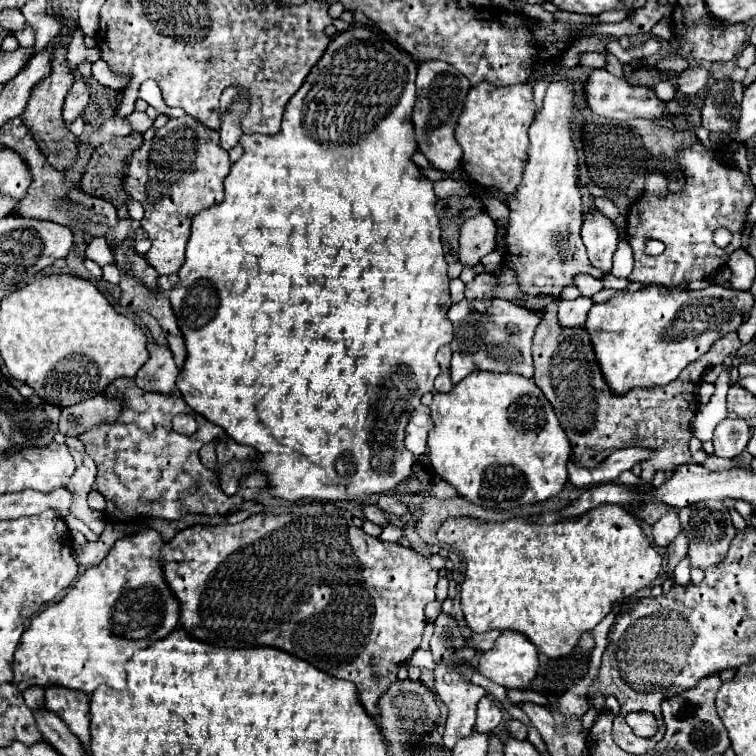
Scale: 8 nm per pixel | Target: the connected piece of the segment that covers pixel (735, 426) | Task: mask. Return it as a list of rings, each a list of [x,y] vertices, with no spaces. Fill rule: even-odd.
[[[725,418],[715,428],[715,436],[713,436],[715,454],[725,458],[735,458],[745,450],[749,438],[751,438],[751,432],[745,420]]]

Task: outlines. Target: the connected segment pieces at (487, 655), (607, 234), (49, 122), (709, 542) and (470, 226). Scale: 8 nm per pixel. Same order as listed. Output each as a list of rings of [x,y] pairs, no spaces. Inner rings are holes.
[[[507,630],[497,638],[491,650],[483,652],[479,658],[479,670],[483,676],[505,688],[527,688],[539,670],[539,650],[531,644],[531,640],[527,640],[527,636]]]
[[[595,206],[591,210],[591,216],[585,216],[581,236],[589,254],[589,262],[607,274],[611,272],[611,258],[617,250],[619,232],[613,220],[607,218],[601,210],[597,210]]]
[[[63,46],[57,48],[57,52],[55,52],[55,56],[53,56],[53,62],[51,62],[51,64],[53,64],[51,76],[47,76],[47,80],[43,80],[39,86],[33,88],[31,100],[27,102],[27,108],[25,108],[25,112],[21,114],[23,124],[31,130],[33,140],[37,142],[39,150],[45,154],[47,162],[53,164],[53,166],[59,168],[59,170],[63,170],[63,168],[67,170],[67,168],[73,164],[73,160],[77,158],[77,142],[75,142],[77,136],[71,134],[71,132],[65,128],[65,122],[63,122],[63,118],[61,118],[63,100],[65,100],[67,90],[71,88],[71,84],[73,84],[73,80],[75,80],[73,72],[67,68],[65,52],[67,52],[67,50],[65,50]]]
[[[703,502],[703,504],[691,504],[687,508],[679,510],[683,532],[687,532],[687,538],[691,540],[687,558],[691,562],[691,568],[707,570],[709,566],[715,566],[725,560],[725,554],[729,550],[731,540],[735,538],[737,530],[729,518],[729,510],[721,502]]]
[[[483,212],[477,218],[469,218],[461,226],[459,260],[463,264],[477,264],[483,256],[491,254],[497,246],[497,220]]]

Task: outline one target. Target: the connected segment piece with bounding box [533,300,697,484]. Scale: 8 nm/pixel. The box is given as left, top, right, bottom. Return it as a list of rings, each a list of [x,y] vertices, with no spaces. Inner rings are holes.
[[[553,300],[553,302],[547,306],[545,316],[543,316],[541,324],[537,326],[537,332],[535,332],[535,338],[533,338],[533,362],[535,362],[535,384],[543,390],[543,394],[547,396],[547,400],[551,402],[551,406],[555,408],[555,414],[557,414],[561,426],[563,426],[569,442],[575,444],[575,448],[573,448],[573,462],[575,462],[577,466],[581,466],[581,468],[595,468],[597,464],[601,464],[601,462],[607,458],[607,452],[587,452],[587,448],[597,448],[597,450],[619,450],[619,448],[629,448],[629,446],[649,448],[649,450],[651,450],[651,456],[649,459],[640,463],[642,468],[640,477],[644,483],[651,484],[657,470],[675,470],[675,468],[681,466],[681,464],[689,464],[689,460],[691,460],[691,452],[689,452],[691,428],[689,428],[689,422],[691,422],[691,416],[693,416],[695,410],[697,410],[697,400],[695,400],[695,394],[693,394],[693,388],[697,386],[697,382],[679,378],[679,380],[673,380],[671,384],[667,384],[665,388],[635,388],[635,390],[631,390],[631,392],[627,392],[627,394],[623,394],[623,396],[613,394],[611,388],[607,388],[607,382],[603,380],[603,372],[601,372],[599,362],[597,362],[597,358],[595,358],[595,350],[593,350],[593,344],[591,344],[591,340],[589,340],[589,336],[587,336],[587,330],[585,330],[583,326],[579,326],[579,328],[563,328],[563,326],[559,324],[559,320],[557,320],[557,300]]]

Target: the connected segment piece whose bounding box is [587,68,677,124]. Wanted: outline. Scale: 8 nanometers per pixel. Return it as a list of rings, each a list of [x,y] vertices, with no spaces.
[[[605,68],[593,70],[591,80],[587,84],[587,100],[589,100],[589,108],[609,120],[633,120],[633,118],[645,118],[645,120],[663,120],[667,124],[675,124],[677,116],[675,114],[667,114],[665,112],[665,102],[657,98],[653,88],[647,86],[631,86],[625,78],[617,78],[613,74],[609,74]]]

